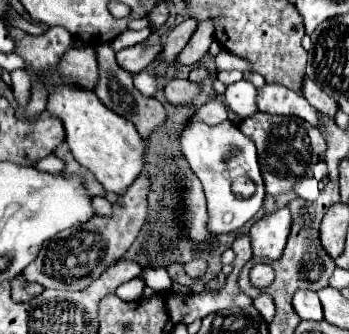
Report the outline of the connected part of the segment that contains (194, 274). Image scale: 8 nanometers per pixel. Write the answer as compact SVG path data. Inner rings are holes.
M195 258L195 260L191 260L191 262L185 264L185 272L187 272L193 280L203 278L205 272L207 272L207 262L205 262L203 258Z

